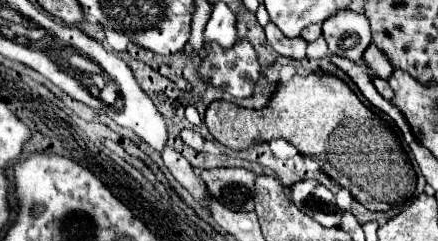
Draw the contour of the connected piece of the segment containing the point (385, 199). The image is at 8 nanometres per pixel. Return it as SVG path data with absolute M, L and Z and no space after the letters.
M295 75L277 85L269 105L263 109L239 107L223 99L213 101L205 111L205 123L211 135L231 149L249 147L255 139L289 141L301 155L315 159L327 177L339 181L353 199L371 211L389 211L415 191L417 177L393 125L383 123L333 75Z

